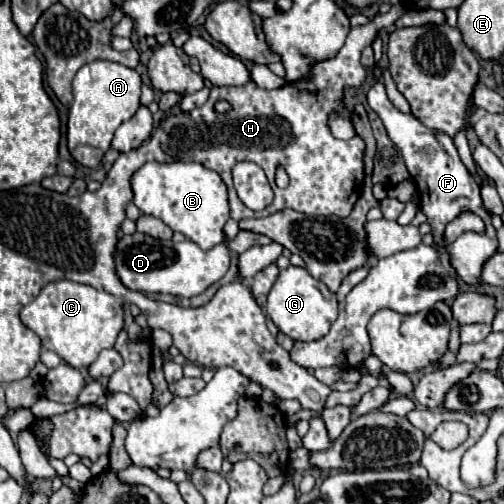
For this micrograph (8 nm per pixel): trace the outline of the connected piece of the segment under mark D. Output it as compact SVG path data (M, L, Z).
M144 233L122 235L114 251L116 273L124 287L140 293L170 293L176 297L194 297L200 295L206 287L216 283L230 265L230 253L224 243L214 245L212 249L200 249L194 241L184 239L180 243L154 239Z

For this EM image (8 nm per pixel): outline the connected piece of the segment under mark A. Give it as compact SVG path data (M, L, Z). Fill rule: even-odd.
M92 61L78 69L74 77L74 101L68 113L68 149L84 167L98 167L110 149L114 131L140 107L140 75L112 61Z

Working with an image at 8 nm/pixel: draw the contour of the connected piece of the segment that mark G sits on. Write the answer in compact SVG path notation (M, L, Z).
M294 265L280 271L272 291L268 293L266 313L272 317L276 327L294 341L316 341L328 335L332 325L328 301L320 293L318 281L304 267L294 267Z

